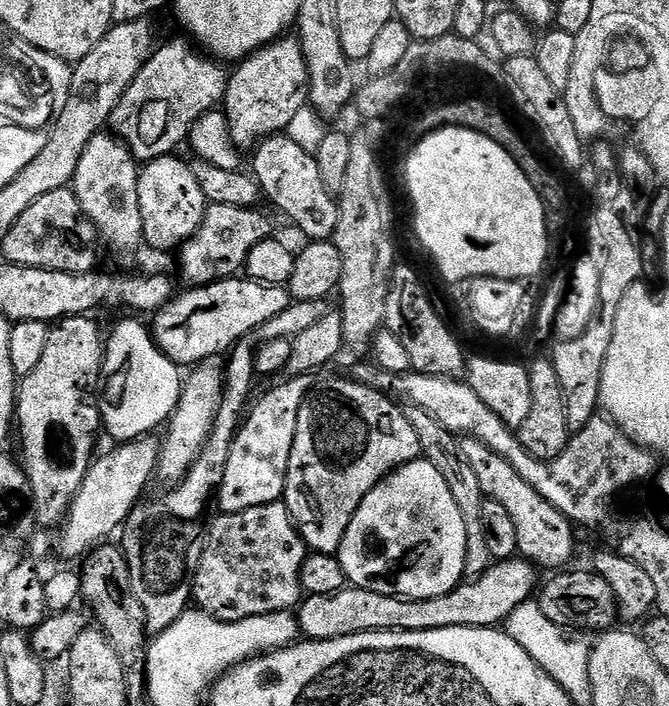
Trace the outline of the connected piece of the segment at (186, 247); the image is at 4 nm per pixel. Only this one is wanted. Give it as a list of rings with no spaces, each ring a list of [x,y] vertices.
[[[209,204],[198,230],[178,249],[180,276],[188,286],[212,284],[215,280],[235,277],[243,269],[250,250],[272,235],[271,222],[256,208]]]

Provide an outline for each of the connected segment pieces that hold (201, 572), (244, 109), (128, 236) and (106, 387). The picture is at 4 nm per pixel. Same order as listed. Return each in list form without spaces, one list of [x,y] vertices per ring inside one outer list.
[[[283,502],[267,504],[266,506],[254,506],[250,510],[242,510],[241,512],[230,512],[227,514],[217,515],[217,520],[207,525],[206,535],[203,539],[204,549],[202,550],[202,558],[196,567],[196,573],[192,575],[192,600],[195,607],[199,611],[210,614],[216,620],[222,622],[238,622],[242,618],[254,618],[258,614],[274,614],[275,612],[292,612],[293,609],[301,603],[302,589],[300,586],[300,570],[302,562],[310,555],[310,549],[307,544],[300,538],[298,525],[289,512],[288,507]]]
[[[281,38],[256,49],[231,69],[222,111],[228,119],[236,147],[252,150],[261,140],[287,133],[294,114],[298,114],[298,110],[307,104],[308,71],[302,46],[295,38]]]
[[[97,134],[82,150],[76,177],[71,187],[74,189],[82,210],[92,220],[99,239],[104,240],[120,256],[132,256],[144,244],[142,230],[142,210],[138,206],[138,178],[140,168],[128,145],[115,135]]]
[[[124,320],[112,332],[112,337],[106,340],[104,364],[101,366],[101,376],[96,405],[100,408],[103,431],[113,436],[113,441],[127,442],[138,440],[142,436],[155,433],[156,427],[163,425],[171,416],[172,411],[180,401],[182,387],[182,368],[171,358],[160,351],[156,341],[152,338],[149,325],[139,324],[136,320]]]

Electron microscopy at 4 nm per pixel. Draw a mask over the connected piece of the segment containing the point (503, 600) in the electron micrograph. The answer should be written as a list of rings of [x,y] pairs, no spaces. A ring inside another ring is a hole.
[[[523,558],[501,560],[493,563],[482,575],[462,582],[454,590],[442,594],[438,598],[425,600],[402,600],[399,596],[378,594],[365,588],[344,587],[341,592],[329,596],[308,596],[299,605],[298,621],[300,631],[310,640],[329,640],[330,638],[346,638],[350,634],[363,632],[425,632],[426,630],[442,630],[443,628],[491,628],[500,626],[507,621],[508,616],[519,604],[529,603],[528,596],[537,591],[537,569]]]

